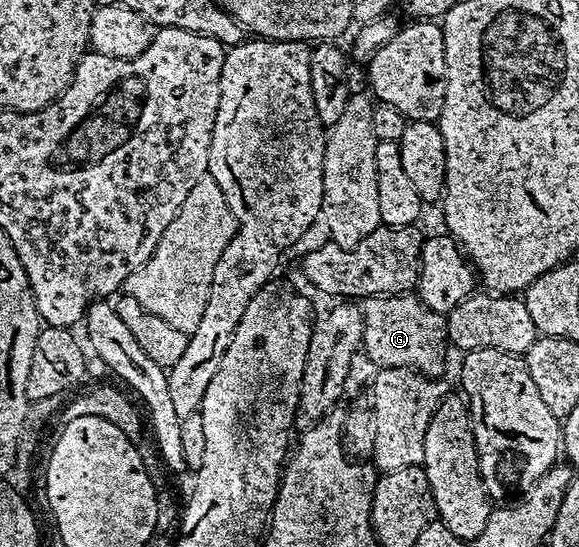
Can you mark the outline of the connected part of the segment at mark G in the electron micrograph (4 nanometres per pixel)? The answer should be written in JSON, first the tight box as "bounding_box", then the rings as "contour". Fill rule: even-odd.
{"bounding_box":[361,294,447,377],"contour":[[[412,294],[402,296],[367,296],[361,301],[363,310],[364,354],[378,368],[409,368],[426,377],[439,377],[442,372],[442,348],[447,341],[445,317],[430,311],[419,297]]]}

